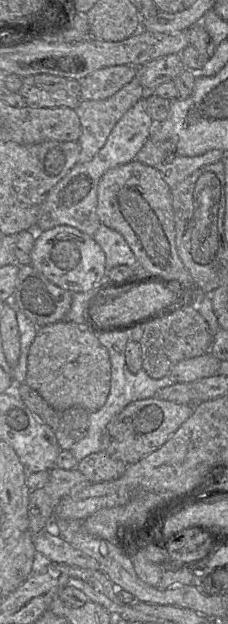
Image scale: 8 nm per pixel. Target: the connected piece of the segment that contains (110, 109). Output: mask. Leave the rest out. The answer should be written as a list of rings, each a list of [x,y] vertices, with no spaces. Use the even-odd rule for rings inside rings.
[[[134,78],[111,97],[82,101],[74,109],[81,126],[77,141],[80,147],[78,163],[88,162],[98,153],[116,122],[146,94],[147,91]]]

